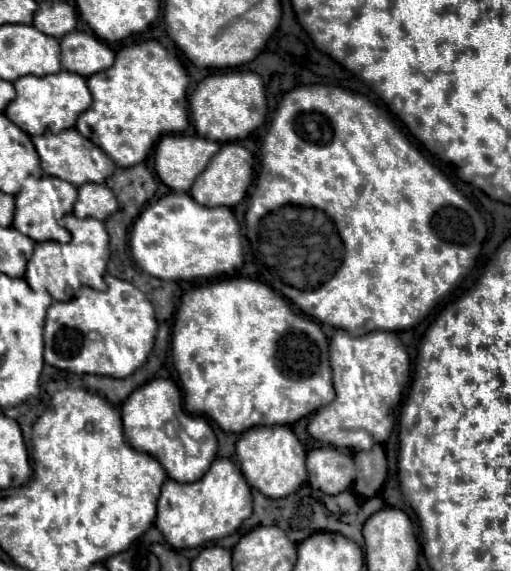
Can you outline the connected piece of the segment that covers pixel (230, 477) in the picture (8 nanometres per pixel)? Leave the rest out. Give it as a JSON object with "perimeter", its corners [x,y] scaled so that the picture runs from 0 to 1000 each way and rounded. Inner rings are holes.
{"perimeter":[[[427,800],[391,842],[380,846],[348,846],[337,839],[321,842],[309,870],[305,923],[337,958],[372,961],[458,933],[474,919],[474,912],[485,909],[489,902],[493,902],[489,849],[477,842],[474,828],[450,804]]]}

